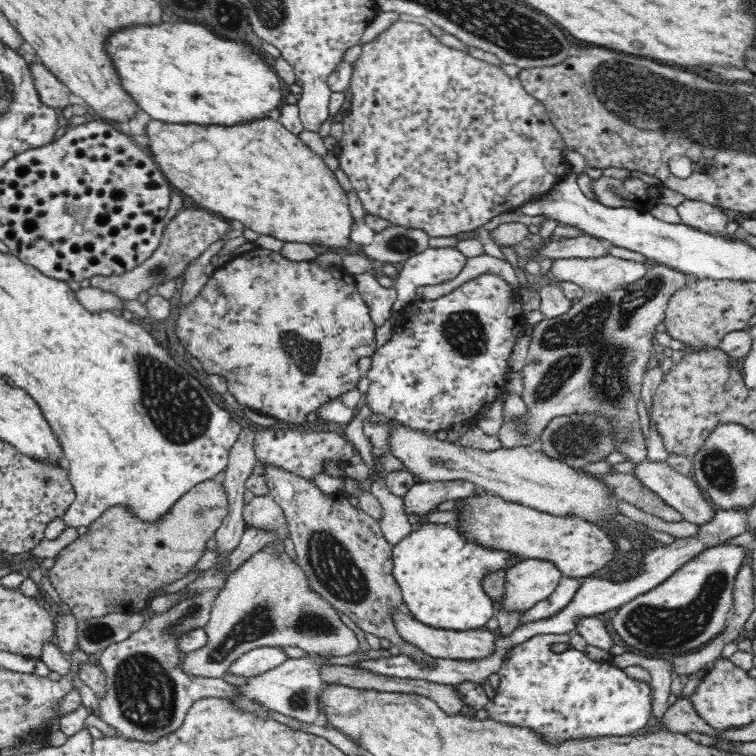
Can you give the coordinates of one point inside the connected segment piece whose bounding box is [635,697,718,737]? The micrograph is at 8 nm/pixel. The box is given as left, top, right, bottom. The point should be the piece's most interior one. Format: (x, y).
(680, 717)

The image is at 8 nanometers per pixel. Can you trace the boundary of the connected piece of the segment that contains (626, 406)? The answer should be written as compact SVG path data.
M667 265L647 267L644 278L640 278L624 289L612 290L608 294L587 293L580 299L575 299L570 311L558 318L545 318L534 325L534 336L527 354L527 364L524 370L524 390L522 398L530 410L525 426L528 436L521 436L514 421L504 418L497 439L501 448L510 449L518 446L526 447L542 435L546 425L554 417L568 416L578 412L597 412L609 421L614 420L614 430L617 426L618 436L614 433L614 442L618 443L618 452L626 454L630 462L641 463L647 458L647 446L644 434L638 421L638 400L640 400L642 380L647 370L648 360L652 356L653 340L656 328L664 322L668 302L672 294L686 284L686 276L677 269Z

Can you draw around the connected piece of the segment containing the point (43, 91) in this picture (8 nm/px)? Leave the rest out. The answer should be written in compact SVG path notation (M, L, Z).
M30 62L31 75L40 100L46 105L66 106L71 103L71 90L41 62Z

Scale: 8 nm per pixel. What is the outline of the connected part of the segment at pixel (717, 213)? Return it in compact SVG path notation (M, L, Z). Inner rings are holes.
M686 199L676 206L684 224L705 233L723 232L730 217L720 207L694 199Z

